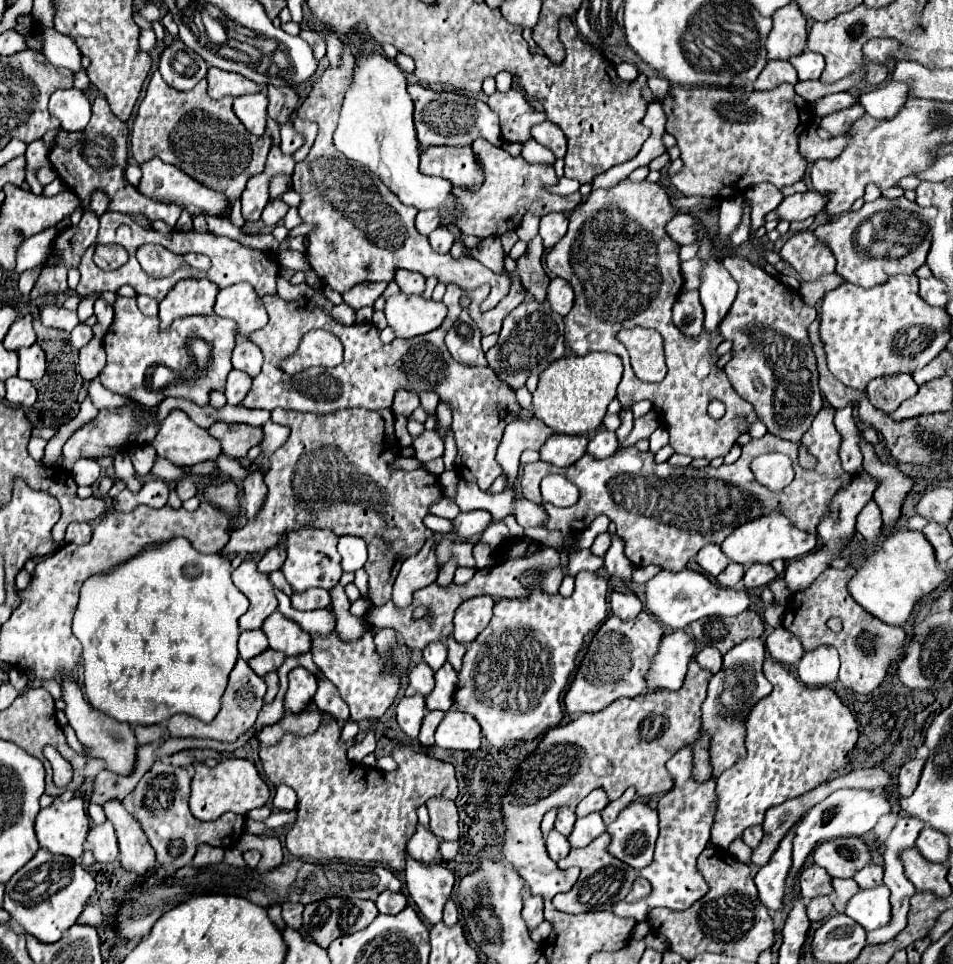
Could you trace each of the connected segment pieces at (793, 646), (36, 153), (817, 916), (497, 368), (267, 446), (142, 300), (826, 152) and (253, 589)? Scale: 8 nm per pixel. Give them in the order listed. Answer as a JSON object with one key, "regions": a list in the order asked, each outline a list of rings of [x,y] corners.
{"regions":[[[[785,627],[773,629],[765,641],[765,647],[769,655],[783,665],[797,665],[805,653],[799,639],[793,633],[789,633]]],[[[41,139],[29,143],[25,159],[27,159],[27,163],[25,163],[27,183],[29,183],[29,187],[31,187],[33,193],[41,193],[43,185],[37,181],[37,171],[39,171],[39,167],[49,165],[49,149],[47,149],[47,145]]],[[[815,897],[809,901],[809,907],[807,907],[807,917],[811,921],[823,921],[831,915],[833,911],[833,903],[829,897]]],[[[531,299],[531,301],[523,301],[517,309],[513,309],[507,315],[497,345],[487,351],[487,361],[503,383],[511,385],[513,389],[519,389],[525,385],[529,377],[529,369],[531,369],[529,359],[533,359],[535,375],[539,375],[553,359],[559,359],[563,355],[565,355],[563,317],[559,313],[553,313],[553,309],[549,309],[549,303],[539,303]]],[[[273,421],[265,423],[263,425],[263,441],[261,441],[261,455],[265,459],[269,459],[285,441],[289,439],[289,427],[283,427],[283,425],[277,425]]],[[[137,295],[137,305],[139,305],[139,309],[141,309],[141,313],[145,313],[145,315],[157,315],[157,301],[155,299],[151,299],[151,297],[147,297],[147,295]]],[[[811,127],[801,137],[801,151],[805,153],[805,159],[807,161],[815,161],[815,159],[835,159],[847,147],[849,137],[851,137],[851,133],[841,135],[841,137],[835,137],[835,139],[831,137],[827,141],[823,141],[817,135],[815,127]]],[[[243,561],[233,571],[233,583],[249,599],[247,613],[239,619],[241,629],[259,629],[263,621],[277,609],[277,599],[273,595],[273,585],[267,575],[257,571],[255,561]]]]}

